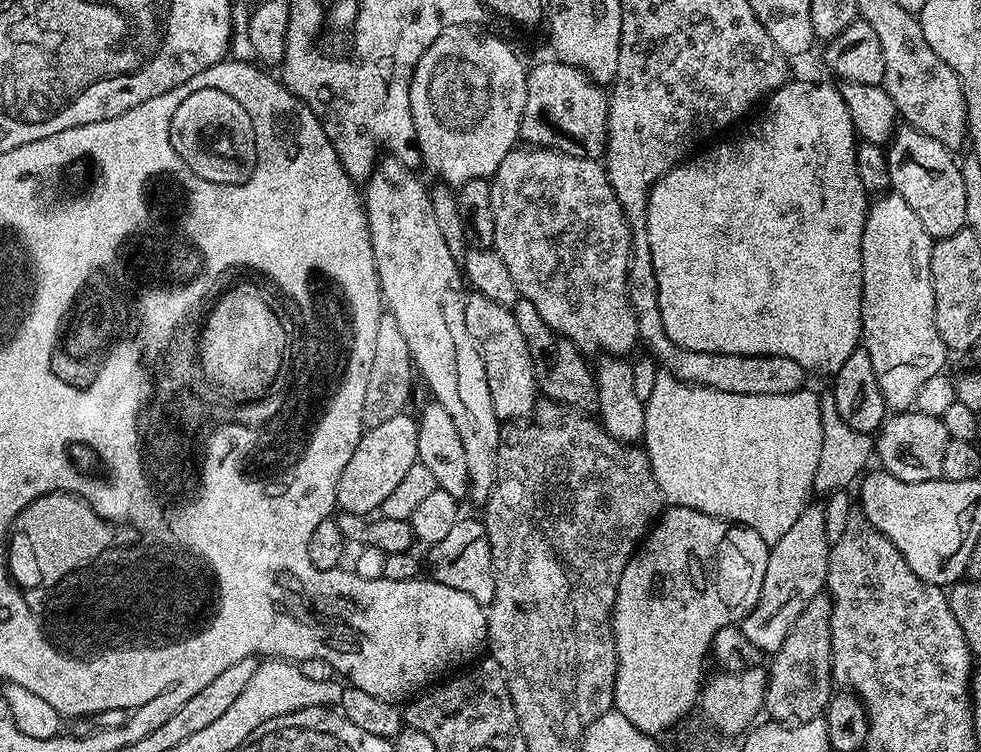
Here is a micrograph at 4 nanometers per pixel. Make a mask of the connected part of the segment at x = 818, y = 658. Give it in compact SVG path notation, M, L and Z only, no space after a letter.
M821 594L806 602L806 610L798 614L790 634L786 634L786 642L771 657L772 668L768 672L768 689L764 695L763 711L769 712L773 721L791 725L793 722L817 719L828 707L834 695L832 678L832 647L830 646L830 614L832 613L832 597Z

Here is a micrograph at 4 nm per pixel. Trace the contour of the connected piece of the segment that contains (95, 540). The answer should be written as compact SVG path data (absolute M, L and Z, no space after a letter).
M73 487L47 489L38 498L30 498L21 504L12 516L22 516L18 520L20 534L30 538L38 566L48 582L60 578L62 572L94 556L110 538L108 528L96 516L90 516L86 506L78 504L78 491Z

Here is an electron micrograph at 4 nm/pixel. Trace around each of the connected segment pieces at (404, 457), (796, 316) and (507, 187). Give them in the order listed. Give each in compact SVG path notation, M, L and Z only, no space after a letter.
M408 415L389 418L379 426L367 429L360 437L358 446L354 446L354 454L350 454L350 462L346 462L346 470L342 470L342 478L338 478L336 507L340 512L365 517L375 513L398 487L398 482L402 482L410 466L418 463L417 417Z
M789 79L787 84L772 93L763 108L760 121L741 140L716 144L709 152L701 151L685 159L670 169L650 190L648 213L644 221L648 227L662 326L679 348L691 352L713 352L715 356L785 356L798 362L805 373L821 372L832 378L838 370L842 370L842 362L850 358L862 340L862 230L866 226L870 193L862 186L856 169L858 137L850 110L835 83L815 84L812 80Z
M517 146L511 148L502 158L498 170L490 178L490 206L494 206L494 247L496 252L506 262L506 270L510 270L510 278L514 278L517 293L523 299L534 302L538 314L546 318L546 324L558 334L562 334L570 342L574 342L585 354L607 354L609 356L629 355L632 347L637 347L638 318L634 314L634 306L628 297L628 264L632 260L632 225L624 216L622 206L614 194L614 186L610 186L608 171L600 160L578 158L574 154L559 152L553 148L537 148L535 146Z

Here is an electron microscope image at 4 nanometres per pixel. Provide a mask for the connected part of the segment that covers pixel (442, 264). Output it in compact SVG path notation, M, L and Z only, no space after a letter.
M384 154L377 159L376 167L372 169L368 175L366 187L362 190L362 203L364 205L364 213L368 215L368 229L370 230L370 242L374 250L374 258L376 259L376 273L380 279L380 295L383 303L386 305L387 311L398 322L398 330L402 330L402 335L406 337L406 346L410 346L410 354L415 369L428 383L428 388L432 391L431 399L437 404L446 406L450 419L454 421L454 426L458 426L458 438L462 438L462 450L466 450L466 466L468 467L468 490L471 499L476 499L480 506L488 503L488 496L492 492L494 486L494 478L496 477L496 467L498 466L498 442L500 441L500 429L502 422L494 414L494 406L490 402L490 386L486 386L486 370L484 363L480 357L480 347L474 342L474 338L470 338L470 330L466 330L466 318L464 317L464 302L466 299L466 281L462 275L462 268L454 262L454 257L449 253L449 247L442 238L441 231L438 230L437 219L434 218L434 209L431 205L429 189L424 186L423 182L416 177L417 173L413 169L407 168L400 159L391 154Z

